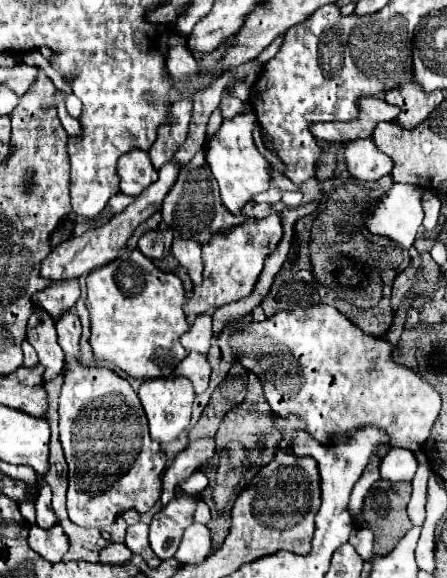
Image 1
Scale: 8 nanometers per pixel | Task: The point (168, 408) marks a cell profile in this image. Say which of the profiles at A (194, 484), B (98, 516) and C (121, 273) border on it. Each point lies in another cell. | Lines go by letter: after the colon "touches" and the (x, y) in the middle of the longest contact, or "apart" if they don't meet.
A: apart
B: touches (146, 419)
C: touches (159, 377)

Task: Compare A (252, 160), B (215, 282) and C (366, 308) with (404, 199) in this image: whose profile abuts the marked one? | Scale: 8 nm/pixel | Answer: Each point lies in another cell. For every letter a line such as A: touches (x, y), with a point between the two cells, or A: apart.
A: apart
B: apart
C: touches (392, 241)

